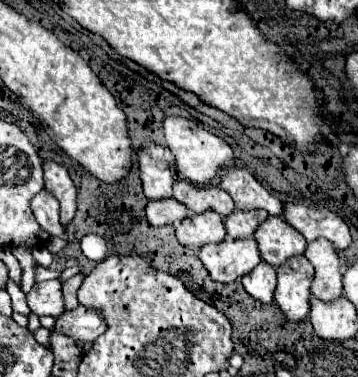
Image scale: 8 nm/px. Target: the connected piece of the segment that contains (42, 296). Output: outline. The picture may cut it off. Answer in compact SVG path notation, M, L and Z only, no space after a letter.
M58 280L36 282L34 288L26 294L28 306L38 316L52 316L58 318L64 312L62 300L62 284Z

